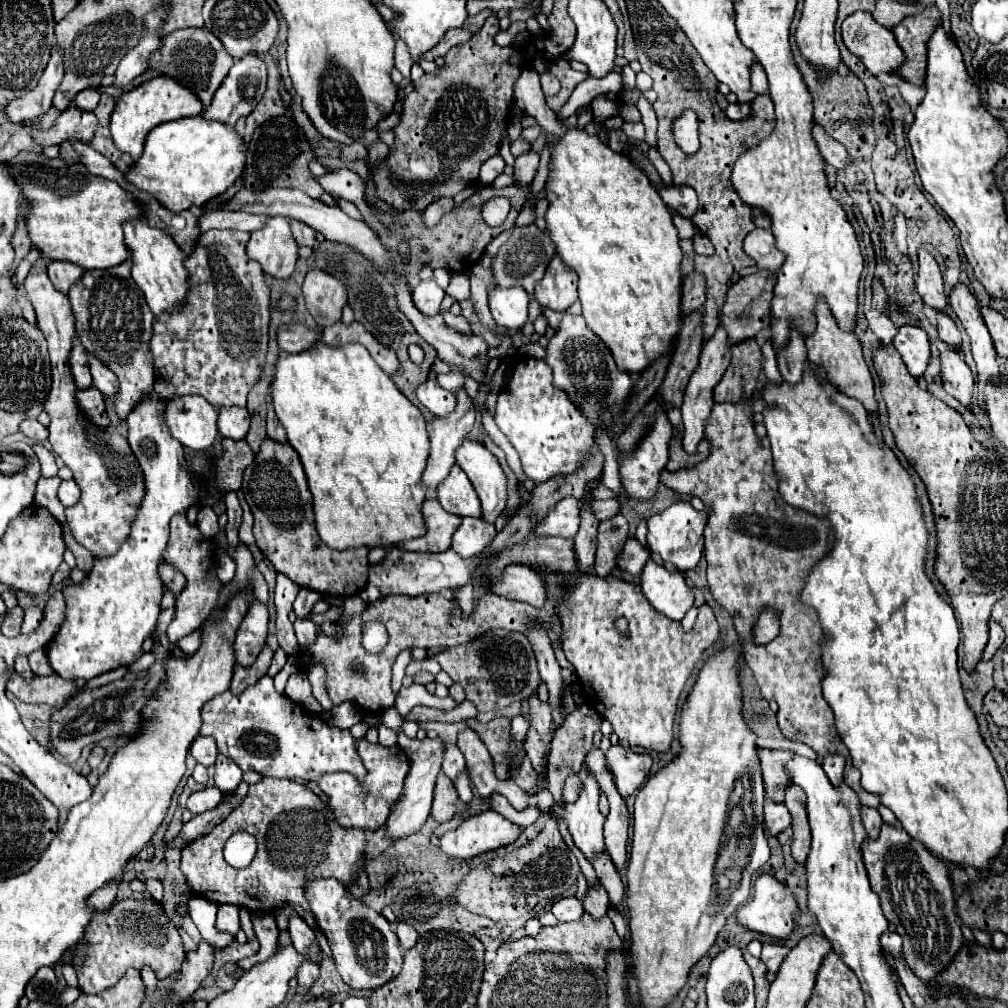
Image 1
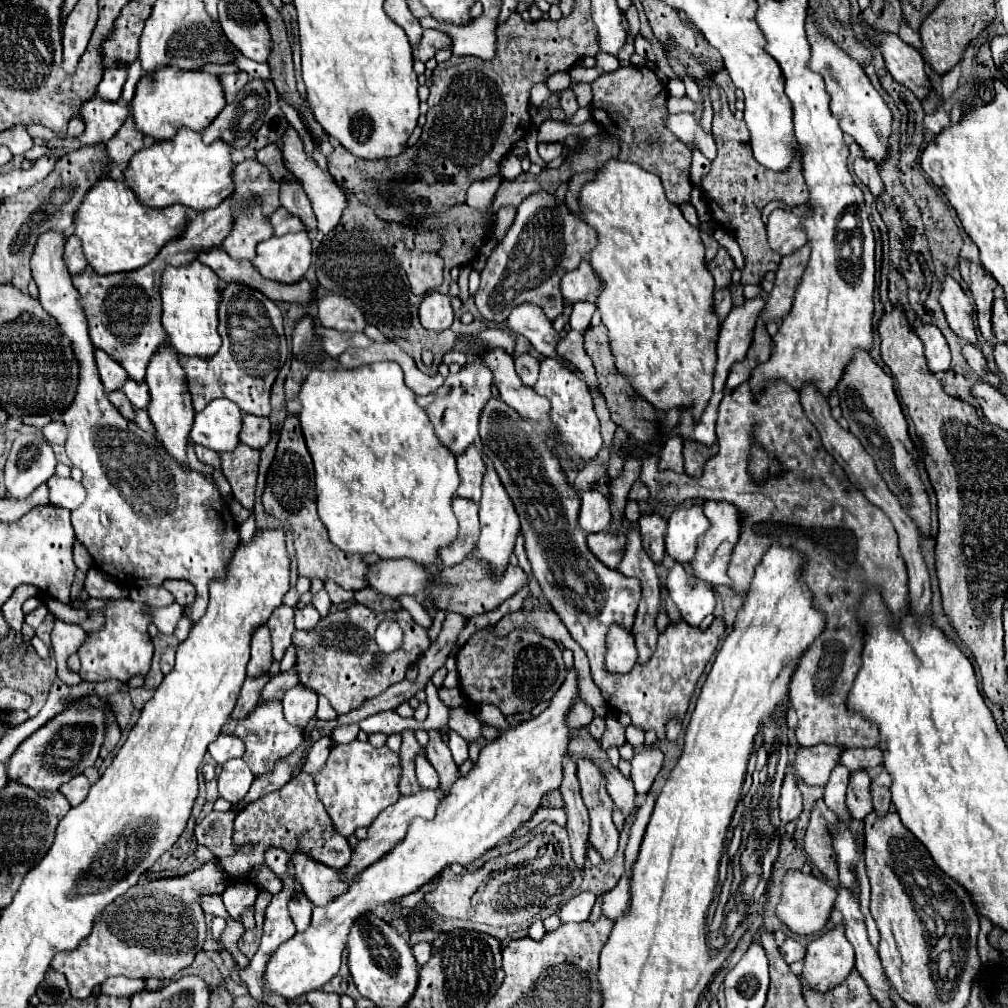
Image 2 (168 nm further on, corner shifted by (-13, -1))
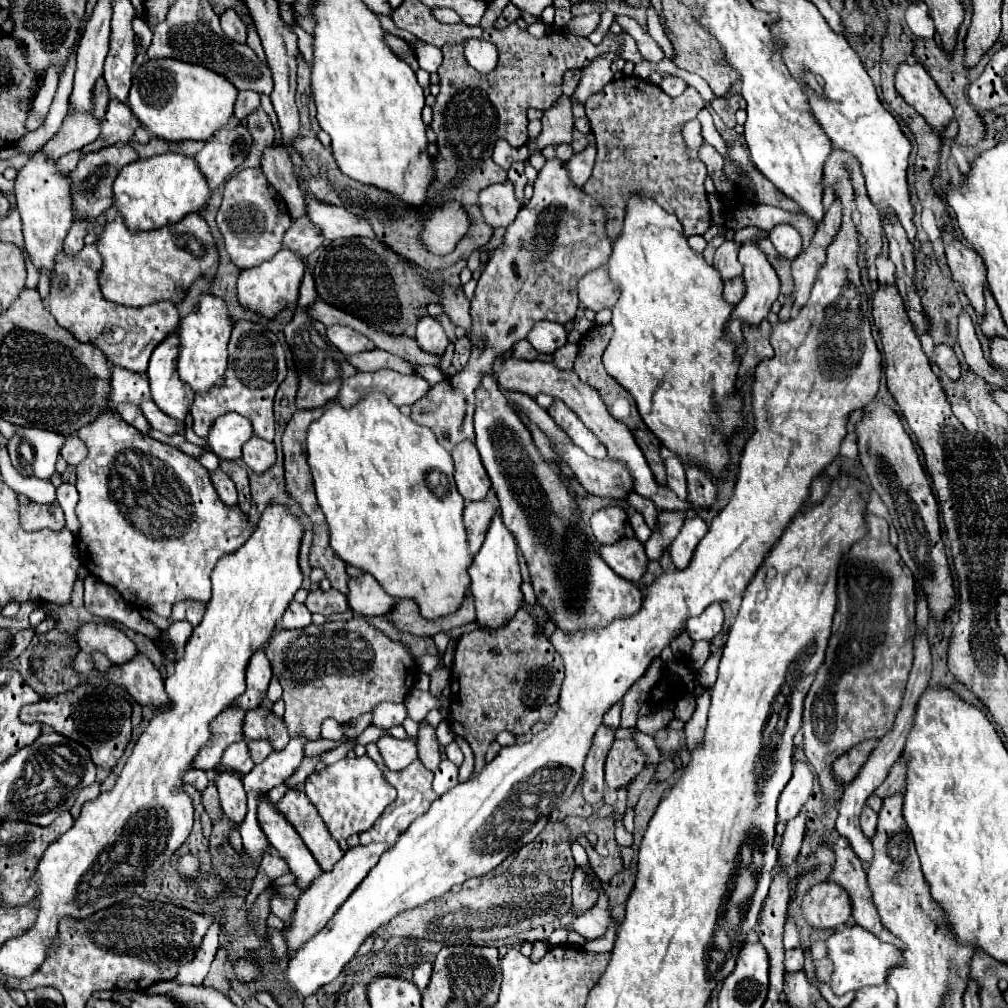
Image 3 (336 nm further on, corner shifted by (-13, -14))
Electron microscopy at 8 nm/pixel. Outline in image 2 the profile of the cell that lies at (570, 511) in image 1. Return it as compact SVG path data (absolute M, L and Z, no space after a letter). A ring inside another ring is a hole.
M598 491L582 493L582 509L580 509L580 525L588 533L606 531L610 525L610 501Z

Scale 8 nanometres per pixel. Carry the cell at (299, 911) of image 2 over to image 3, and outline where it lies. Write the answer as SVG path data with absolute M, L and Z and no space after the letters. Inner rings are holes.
M272 896L270 910L272 910L286 926L290 924L290 916L294 914L294 908L296 908L296 900L292 900L292 898L282 898L282 896Z

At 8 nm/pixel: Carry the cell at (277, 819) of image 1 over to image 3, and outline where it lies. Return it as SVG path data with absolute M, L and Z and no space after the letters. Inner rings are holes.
M288 790L276 804L276 810L294 826L320 868L324 872L330 872L334 864L344 856L344 852L338 842L332 840L328 828L324 826L318 810L308 800L308 796L302 790Z

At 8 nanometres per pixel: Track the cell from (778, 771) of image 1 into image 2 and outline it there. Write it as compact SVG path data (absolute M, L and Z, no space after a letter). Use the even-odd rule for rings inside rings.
M824 743L816 747L800 749L792 761L792 769L810 787L814 785L824 787L828 783L832 769L840 763L842 751L844 751L842 745L824 745Z

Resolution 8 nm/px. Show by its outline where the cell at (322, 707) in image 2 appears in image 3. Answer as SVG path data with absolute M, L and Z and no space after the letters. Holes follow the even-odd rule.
M326 720L322 724L322 732L320 732L322 738L326 740L342 740L342 724L338 724L336 720Z

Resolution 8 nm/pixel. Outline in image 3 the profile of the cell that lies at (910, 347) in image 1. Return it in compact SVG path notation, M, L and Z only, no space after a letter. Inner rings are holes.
M944 344L934 346L934 350L932 350L932 354L930 354L930 362L932 362L932 366L936 366L940 372L944 372L950 380L960 378L960 364L958 364L952 348L948 348L948 346L944 346Z

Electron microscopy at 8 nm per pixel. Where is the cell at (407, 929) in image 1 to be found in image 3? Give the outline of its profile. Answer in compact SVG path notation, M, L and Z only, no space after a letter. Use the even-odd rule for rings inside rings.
M424 962L424 964L420 964L420 966L414 968L414 978L412 978L412 982L414 982L420 990L424 990L424 988L428 986L428 982L430 982L430 974L432 974L432 964L430 964L430 962Z

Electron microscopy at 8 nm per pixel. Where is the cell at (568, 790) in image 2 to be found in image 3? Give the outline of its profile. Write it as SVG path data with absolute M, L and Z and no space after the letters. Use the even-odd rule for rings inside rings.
M576 866L574 876L572 876L572 892L574 892L574 900L572 900L574 914L580 914L580 912L592 908L598 900L598 890L594 886L590 886L590 878L580 866Z

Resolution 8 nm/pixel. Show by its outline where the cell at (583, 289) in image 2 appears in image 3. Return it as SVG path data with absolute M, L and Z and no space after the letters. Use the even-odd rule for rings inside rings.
M606 266L588 272L578 282L578 300L588 310L600 312L604 308L612 308L618 296L620 296L620 290L610 282Z

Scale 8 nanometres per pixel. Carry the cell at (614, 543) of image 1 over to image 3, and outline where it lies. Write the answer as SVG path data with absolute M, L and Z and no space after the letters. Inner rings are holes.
M654 658L650 668L646 670L646 674L630 686L630 690L622 698L622 724L620 724L622 728L634 728L636 726L636 714L638 714L640 706L644 704L648 690L658 682L660 672L662 672L662 660Z

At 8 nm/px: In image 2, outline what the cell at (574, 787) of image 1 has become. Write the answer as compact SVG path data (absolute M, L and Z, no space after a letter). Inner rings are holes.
M578 759L578 779L582 799L590 811L590 843L608 861L618 849L618 831L612 823L614 801L606 791L606 779L602 769L592 759Z

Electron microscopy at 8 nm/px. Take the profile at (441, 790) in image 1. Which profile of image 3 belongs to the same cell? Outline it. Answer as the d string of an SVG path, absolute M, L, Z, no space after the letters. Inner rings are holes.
M424 720L420 722L420 732L418 732L418 758L422 760L422 764L430 772L434 772L440 764L440 750L438 750L436 732Z

